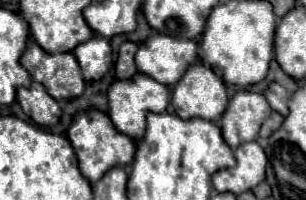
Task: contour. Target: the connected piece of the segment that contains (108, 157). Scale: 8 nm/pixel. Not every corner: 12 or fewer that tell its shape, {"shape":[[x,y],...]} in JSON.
{"shape":[[100,110],[80,112],[68,140],[88,182],[130,166],[134,140]]}

